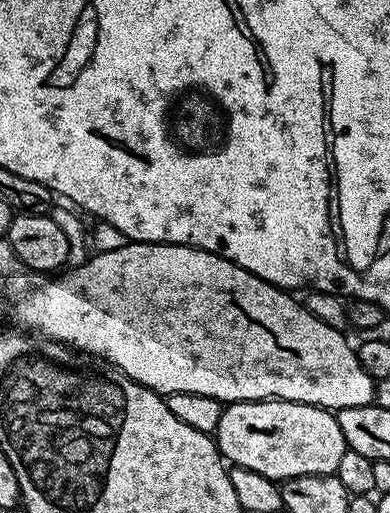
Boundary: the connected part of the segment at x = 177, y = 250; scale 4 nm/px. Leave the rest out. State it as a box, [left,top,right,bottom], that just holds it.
[16,242,374,410]

